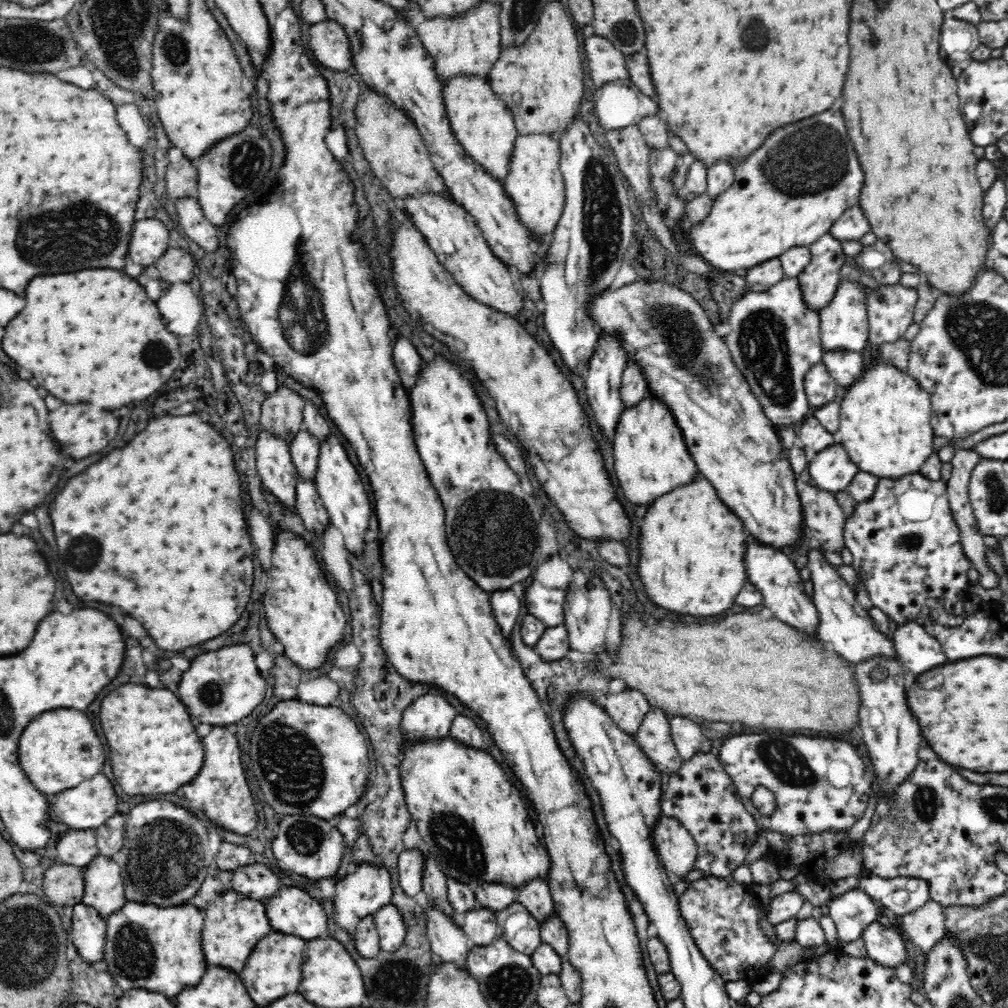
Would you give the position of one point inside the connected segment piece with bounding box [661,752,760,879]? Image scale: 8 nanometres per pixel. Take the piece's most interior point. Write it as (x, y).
(700, 795)

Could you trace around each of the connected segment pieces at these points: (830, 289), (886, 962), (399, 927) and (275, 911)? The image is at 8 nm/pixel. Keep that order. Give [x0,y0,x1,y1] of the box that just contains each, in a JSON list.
[[798,232,850,312],[862,921,908,970],[373,903,406,950],[264,888,328,940]]

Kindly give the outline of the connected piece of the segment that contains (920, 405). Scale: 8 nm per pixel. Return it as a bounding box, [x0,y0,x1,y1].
[834,356,935,479]

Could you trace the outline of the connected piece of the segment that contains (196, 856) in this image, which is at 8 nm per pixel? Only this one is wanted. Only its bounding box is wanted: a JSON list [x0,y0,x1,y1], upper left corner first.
[110,800,223,907]

